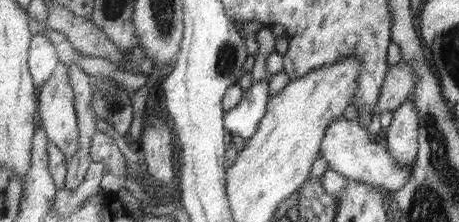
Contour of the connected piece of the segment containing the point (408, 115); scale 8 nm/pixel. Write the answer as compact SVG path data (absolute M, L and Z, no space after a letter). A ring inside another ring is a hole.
M408 100L393 112L386 142L398 164L414 164L420 150L420 112L414 102Z

